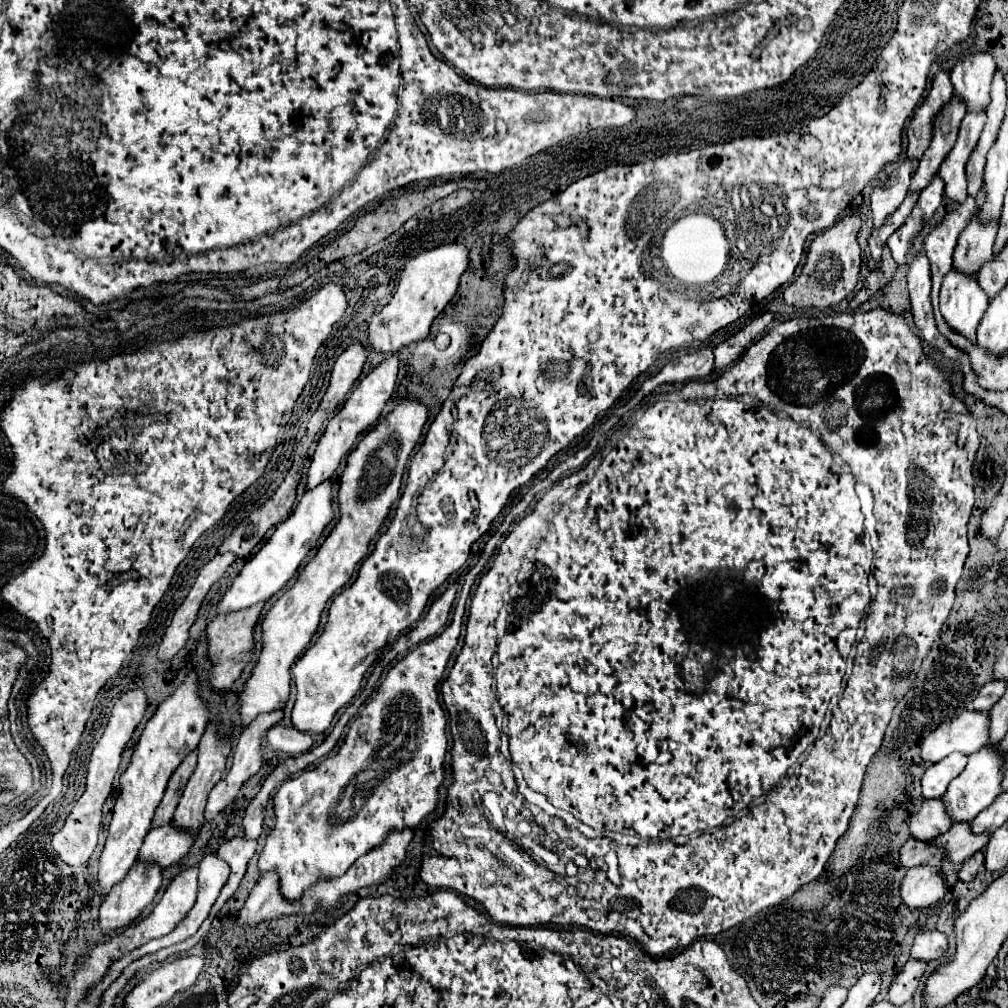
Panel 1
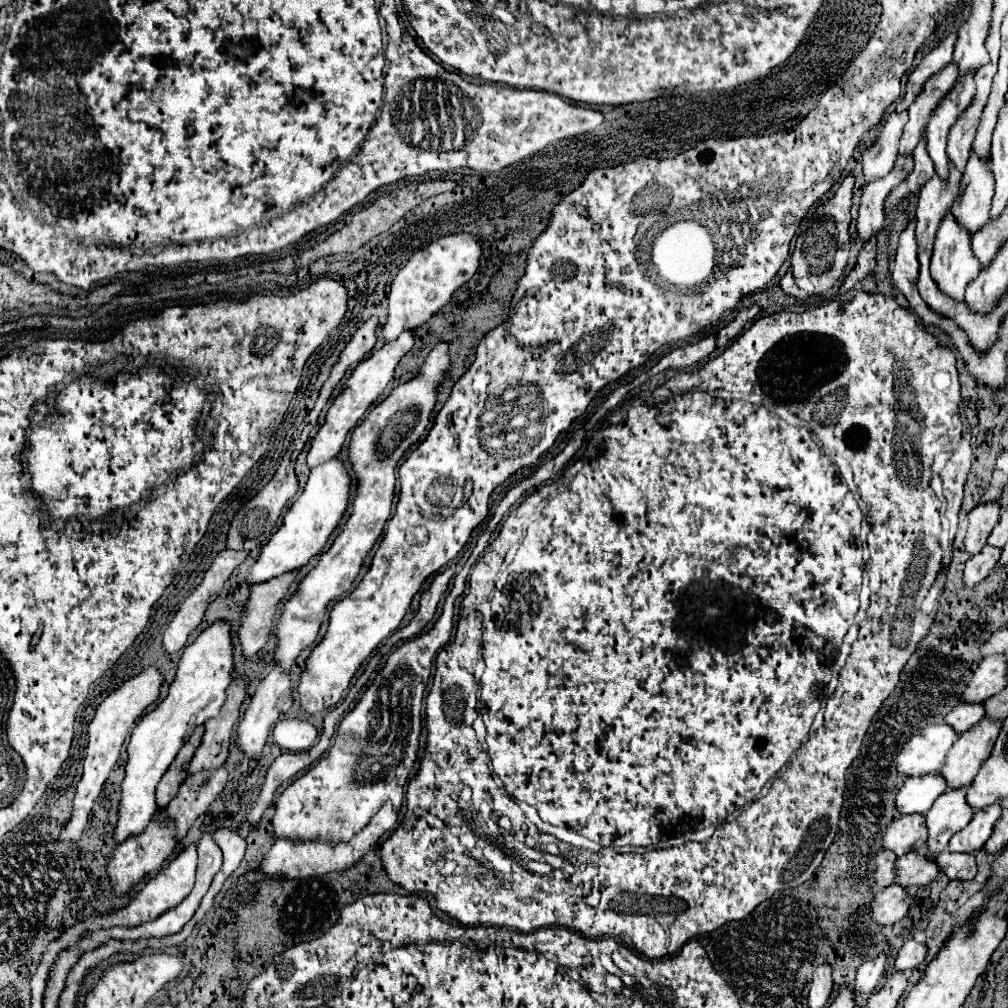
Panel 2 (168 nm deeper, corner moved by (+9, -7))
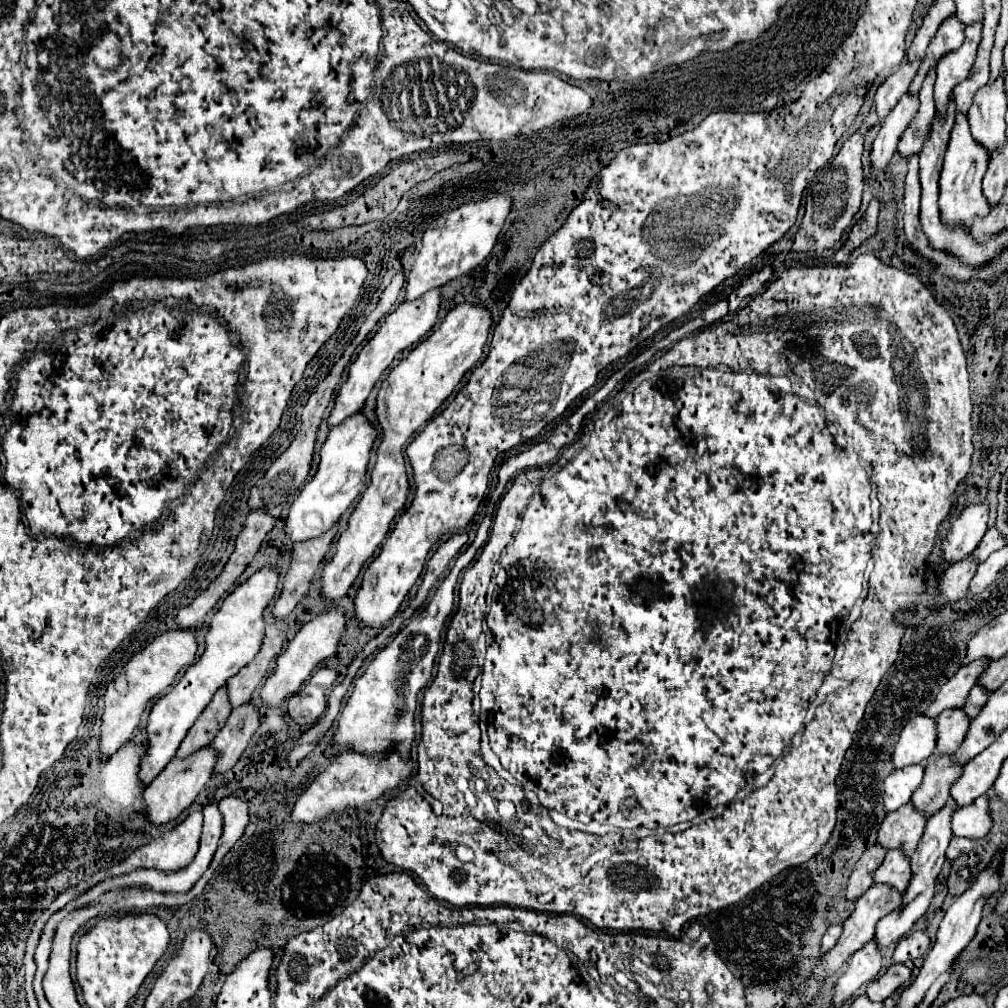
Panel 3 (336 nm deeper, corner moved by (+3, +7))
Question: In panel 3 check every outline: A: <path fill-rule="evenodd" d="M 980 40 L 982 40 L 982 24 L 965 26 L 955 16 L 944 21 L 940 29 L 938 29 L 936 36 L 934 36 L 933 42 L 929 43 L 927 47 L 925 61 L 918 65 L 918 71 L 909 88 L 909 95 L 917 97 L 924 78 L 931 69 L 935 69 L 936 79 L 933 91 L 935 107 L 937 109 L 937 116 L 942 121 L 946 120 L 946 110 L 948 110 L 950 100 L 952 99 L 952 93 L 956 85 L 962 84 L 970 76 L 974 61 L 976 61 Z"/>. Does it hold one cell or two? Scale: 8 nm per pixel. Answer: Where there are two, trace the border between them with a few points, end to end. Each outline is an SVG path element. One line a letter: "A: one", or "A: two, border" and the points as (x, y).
A: two, border (965, 26), (961, 47), (948, 52), (937, 63), (935, 68)

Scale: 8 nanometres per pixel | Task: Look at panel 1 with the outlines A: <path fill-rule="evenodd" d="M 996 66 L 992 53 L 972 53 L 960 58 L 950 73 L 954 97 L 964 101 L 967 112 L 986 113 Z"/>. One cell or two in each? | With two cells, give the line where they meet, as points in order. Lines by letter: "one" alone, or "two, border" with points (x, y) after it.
A: one

